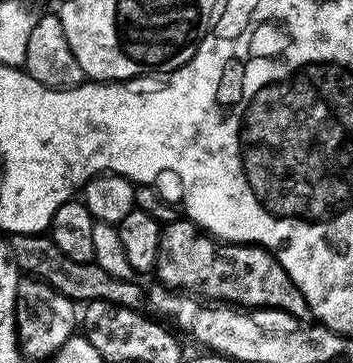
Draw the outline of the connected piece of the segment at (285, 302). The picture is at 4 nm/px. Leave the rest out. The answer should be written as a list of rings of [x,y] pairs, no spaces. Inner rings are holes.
[[[188,219],[162,224],[155,277],[160,284],[174,291],[188,291],[198,298],[208,299],[213,303],[228,303],[246,309],[281,309],[287,315],[294,317],[298,323],[308,322],[311,317],[311,310],[303,291],[299,291],[291,275],[287,275],[287,271],[269,250],[262,249],[260,245],[226,243],[209,236],[205,230]]]

